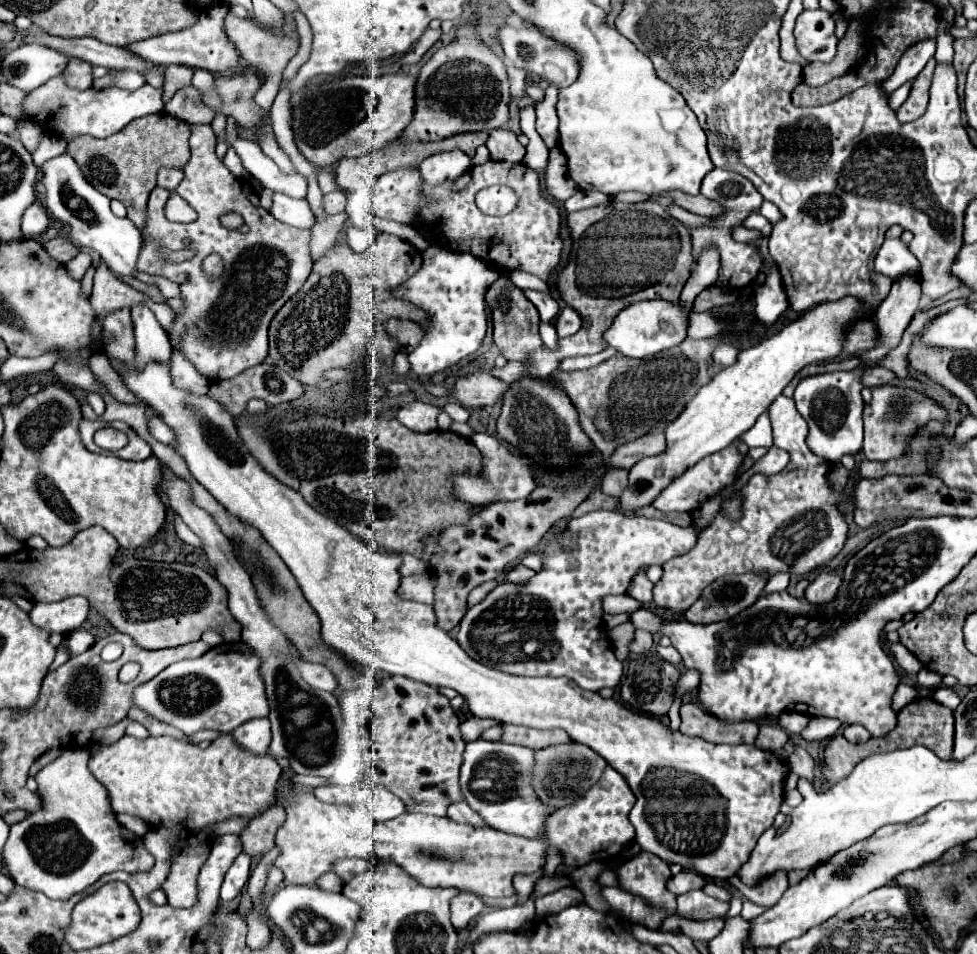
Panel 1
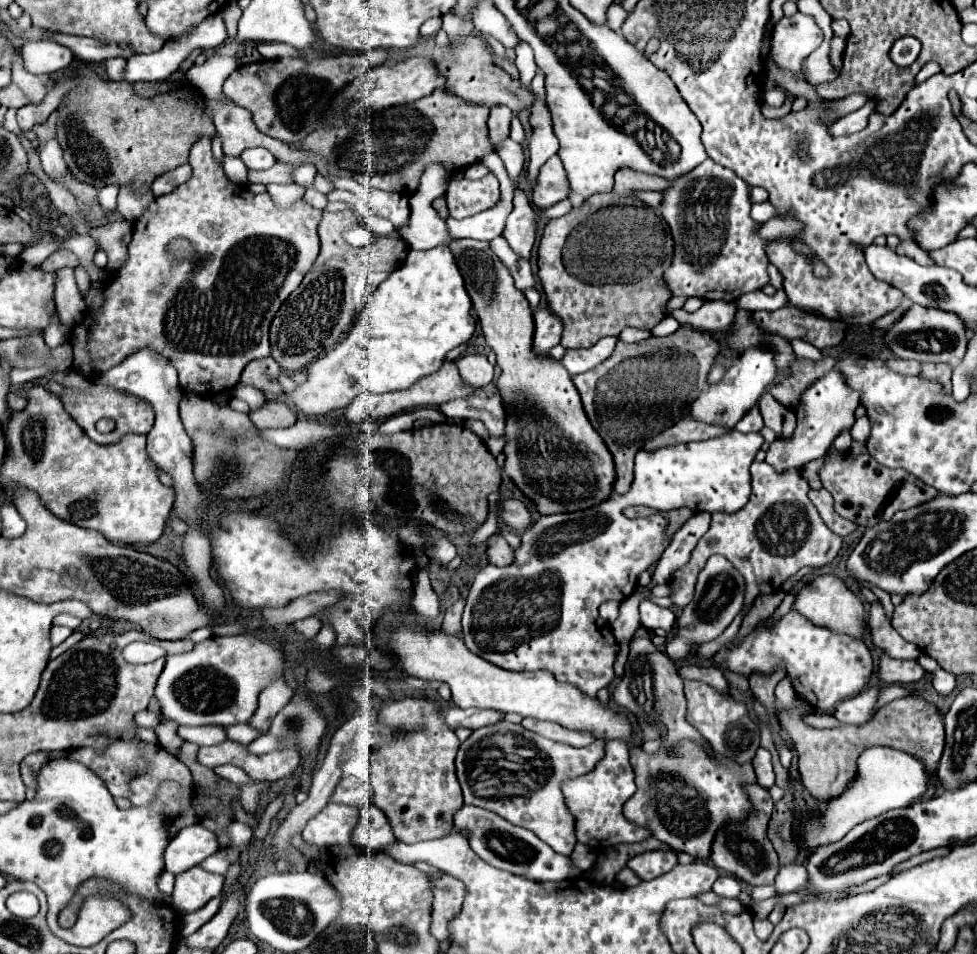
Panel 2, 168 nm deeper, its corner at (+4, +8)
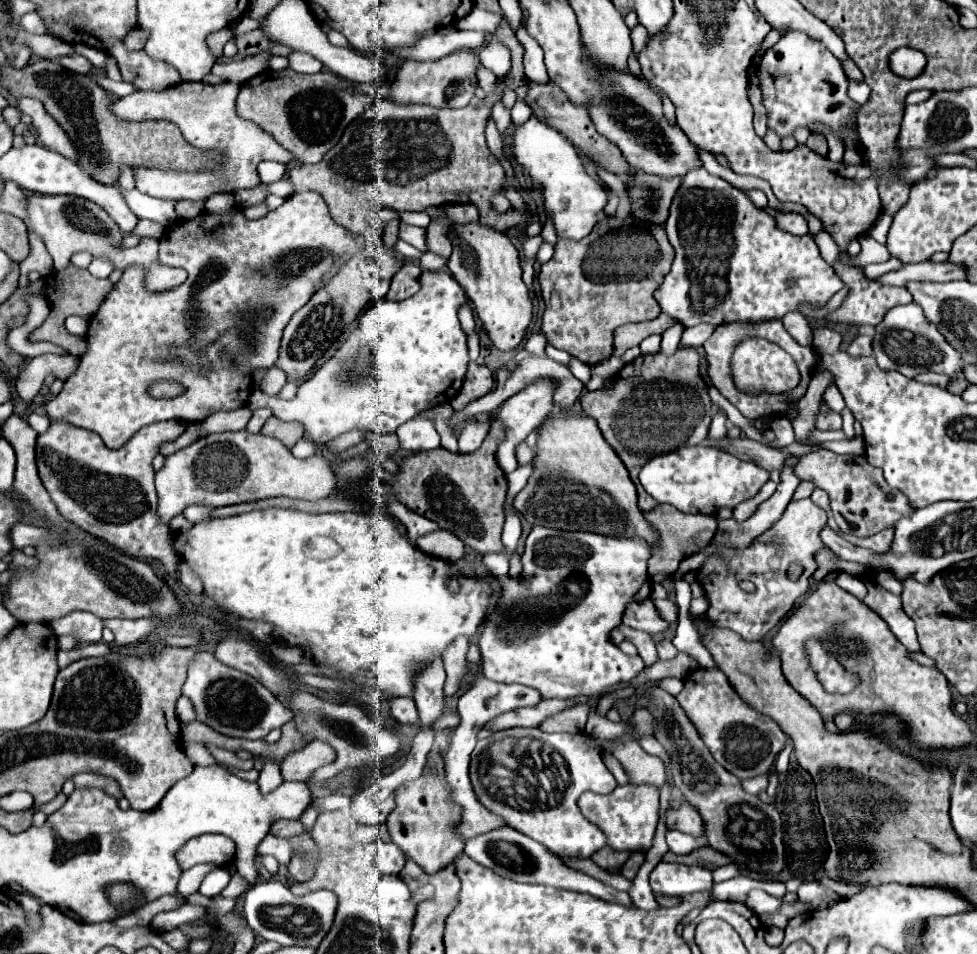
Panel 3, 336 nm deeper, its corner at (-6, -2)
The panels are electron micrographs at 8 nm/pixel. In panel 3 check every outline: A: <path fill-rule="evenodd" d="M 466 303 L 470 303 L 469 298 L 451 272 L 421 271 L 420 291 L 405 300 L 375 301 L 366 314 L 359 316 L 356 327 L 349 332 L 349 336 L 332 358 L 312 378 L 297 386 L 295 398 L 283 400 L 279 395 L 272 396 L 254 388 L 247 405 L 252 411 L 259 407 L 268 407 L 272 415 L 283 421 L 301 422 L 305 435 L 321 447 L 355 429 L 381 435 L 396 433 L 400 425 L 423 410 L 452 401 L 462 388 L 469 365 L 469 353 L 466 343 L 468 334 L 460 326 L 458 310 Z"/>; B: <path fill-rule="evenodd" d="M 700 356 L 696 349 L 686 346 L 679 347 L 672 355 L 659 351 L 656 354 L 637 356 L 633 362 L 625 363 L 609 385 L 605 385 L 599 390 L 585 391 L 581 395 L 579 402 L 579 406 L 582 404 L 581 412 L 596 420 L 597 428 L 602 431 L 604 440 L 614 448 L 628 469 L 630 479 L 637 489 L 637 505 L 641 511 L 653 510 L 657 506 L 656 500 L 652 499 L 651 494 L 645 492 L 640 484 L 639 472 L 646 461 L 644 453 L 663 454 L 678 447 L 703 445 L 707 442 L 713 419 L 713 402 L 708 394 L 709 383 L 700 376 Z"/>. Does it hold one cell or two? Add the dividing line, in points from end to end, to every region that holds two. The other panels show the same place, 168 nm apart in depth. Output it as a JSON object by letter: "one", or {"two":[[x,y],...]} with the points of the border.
{"A":"one","B":"one"}

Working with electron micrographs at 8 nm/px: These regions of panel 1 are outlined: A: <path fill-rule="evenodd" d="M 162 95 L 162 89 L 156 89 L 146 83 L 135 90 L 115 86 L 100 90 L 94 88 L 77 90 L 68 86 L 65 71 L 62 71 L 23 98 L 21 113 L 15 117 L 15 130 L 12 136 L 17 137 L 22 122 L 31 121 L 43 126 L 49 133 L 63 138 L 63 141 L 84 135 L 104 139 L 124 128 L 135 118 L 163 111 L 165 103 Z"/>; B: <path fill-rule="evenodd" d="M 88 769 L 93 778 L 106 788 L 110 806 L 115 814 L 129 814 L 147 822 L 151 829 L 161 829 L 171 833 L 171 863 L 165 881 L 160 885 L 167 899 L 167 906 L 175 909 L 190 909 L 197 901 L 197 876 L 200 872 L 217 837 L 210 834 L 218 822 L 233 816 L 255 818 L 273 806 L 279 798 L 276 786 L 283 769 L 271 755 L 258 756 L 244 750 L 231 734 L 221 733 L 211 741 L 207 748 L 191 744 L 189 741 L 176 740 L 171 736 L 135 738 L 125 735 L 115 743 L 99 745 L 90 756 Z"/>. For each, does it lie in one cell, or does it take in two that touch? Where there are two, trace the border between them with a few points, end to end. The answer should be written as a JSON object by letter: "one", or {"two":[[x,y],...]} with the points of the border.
{"A":"one","B":"one"}

